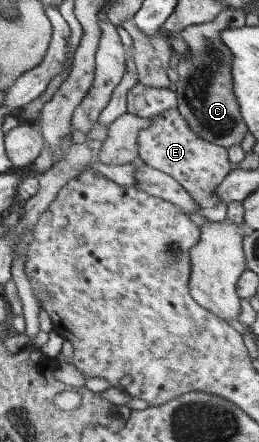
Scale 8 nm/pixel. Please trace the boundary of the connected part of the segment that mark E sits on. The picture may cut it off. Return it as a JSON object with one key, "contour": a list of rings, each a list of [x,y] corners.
{"contour":[[[169,108],[151,116],[153,124],[139,132],[140,161],[148,167],[162,170],[184,187],[198,205],[201,218],[212,222],[226,221],[227,205],[218,199],[218,186],[234,168],[229,161],[228,149],[199,137],[177,108]]]}

